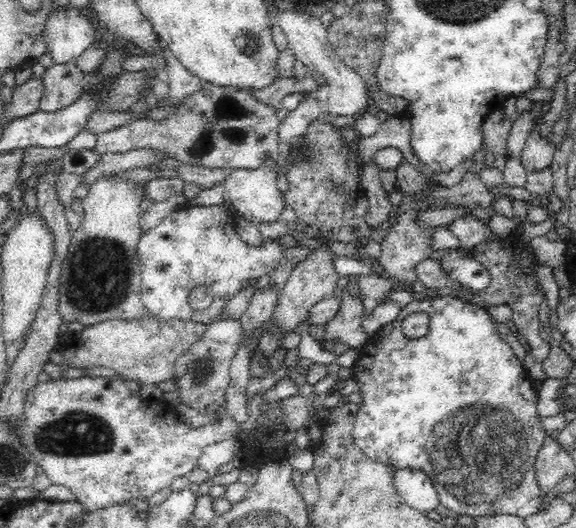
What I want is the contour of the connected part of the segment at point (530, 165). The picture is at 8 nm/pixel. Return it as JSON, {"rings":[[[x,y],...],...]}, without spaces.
{"rings":[[[539,126],[532,132],[519,159],[527,173],[540,172],[552,165],[555,146],[541,136]]]}

